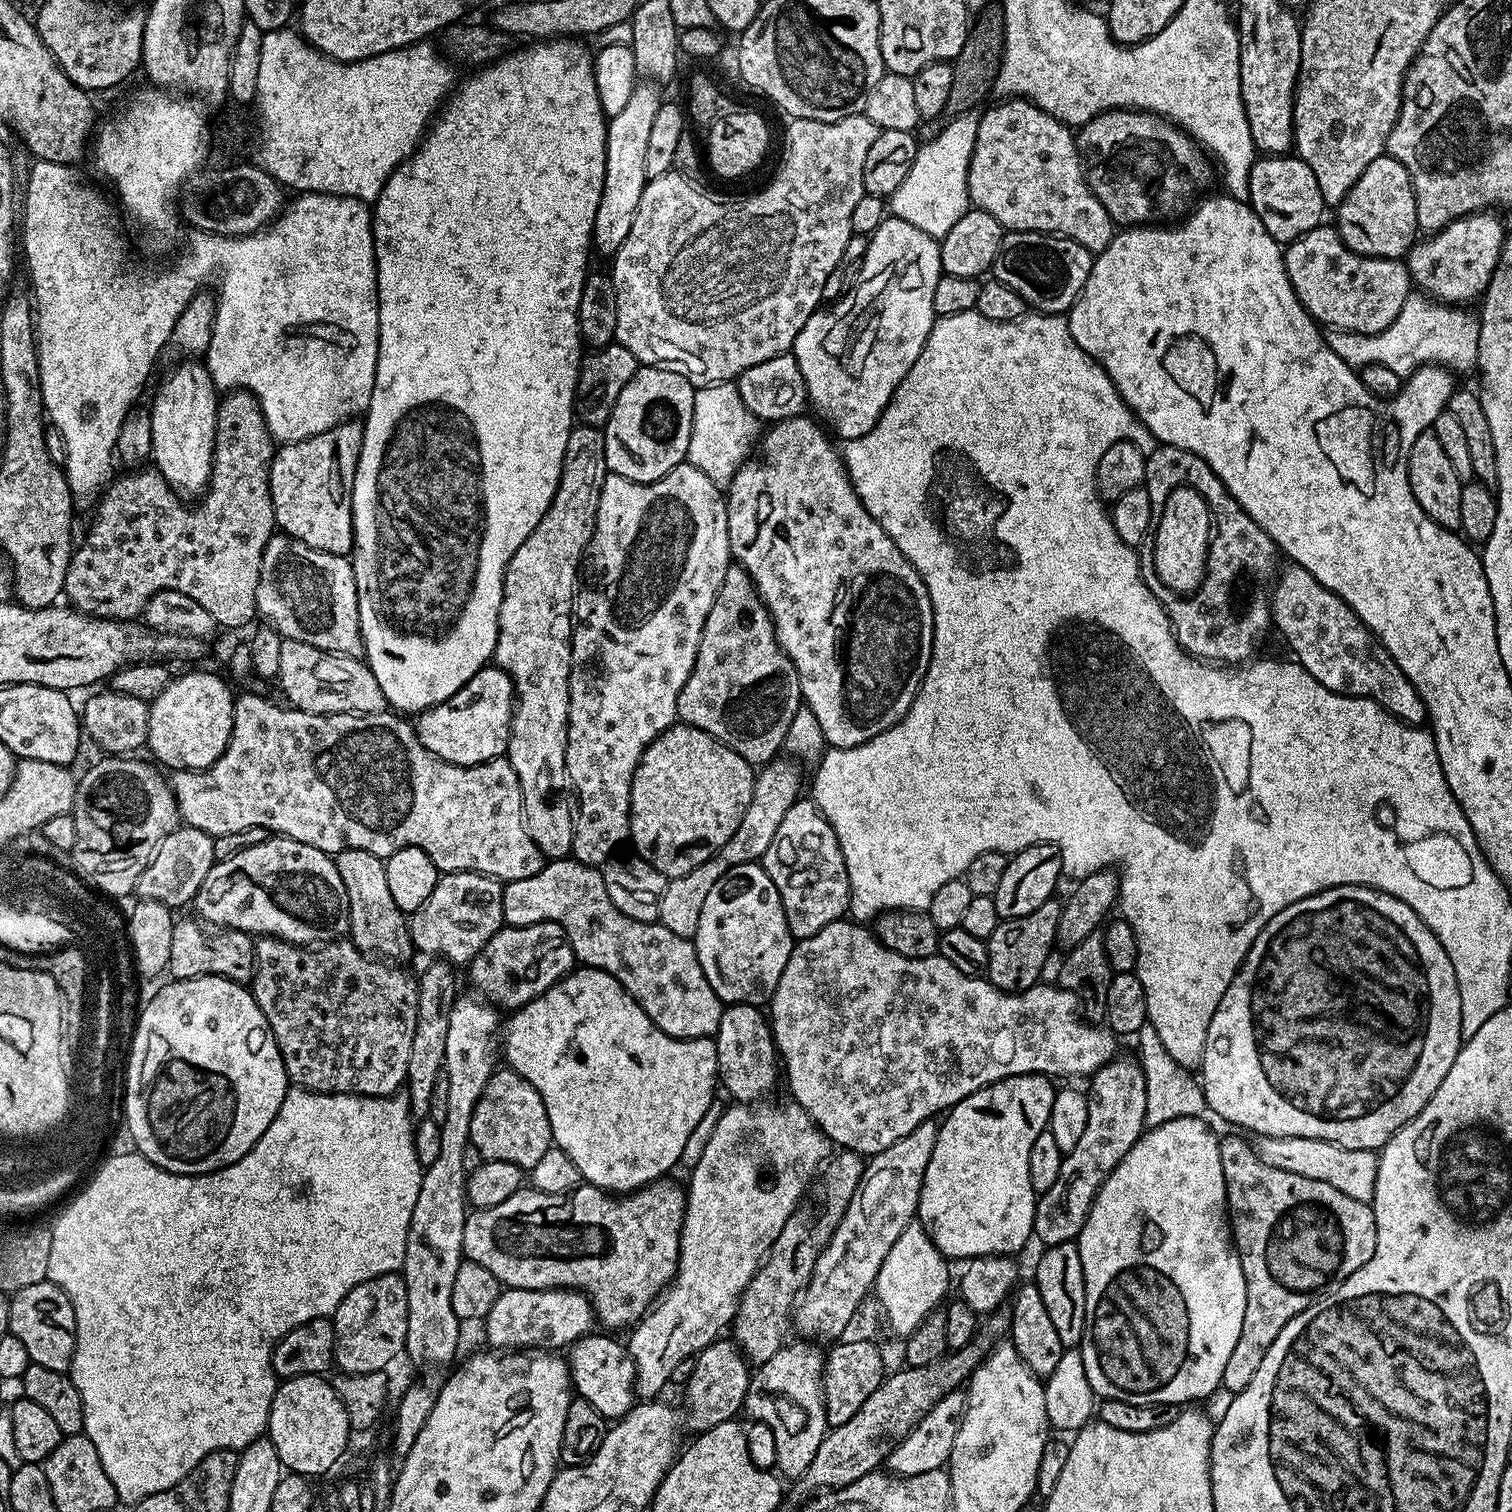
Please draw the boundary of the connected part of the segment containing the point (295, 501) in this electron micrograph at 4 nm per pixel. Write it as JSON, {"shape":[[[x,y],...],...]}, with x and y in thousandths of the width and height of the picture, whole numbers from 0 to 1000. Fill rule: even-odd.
{"shape":[[[228,279],[221,281],[213,287],[208,287],[206,293],[209,294],[209,296],[188,294],[185,297],[186,299],[183,302],[179,302],[180,310],[177,317],[179,327],[183,341],[183,348],[187,354],[192,354],[194,357],[199,357],[208,364],[218,365],[222,368],[230,368],[232,366],[234,362],[233,358],[233,319],[238,305],[240,290],[240,280]]]}

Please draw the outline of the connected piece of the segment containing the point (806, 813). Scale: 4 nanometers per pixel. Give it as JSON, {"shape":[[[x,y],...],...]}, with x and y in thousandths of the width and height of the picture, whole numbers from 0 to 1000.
{"shape":[[[530,528],[520,536],[509,562],[504,567],[504,573],[517,594],[524,622],[541,618],[544,612],[556,608],[562,603],[561,579],[556,558],[549,544],[536,528]]]}

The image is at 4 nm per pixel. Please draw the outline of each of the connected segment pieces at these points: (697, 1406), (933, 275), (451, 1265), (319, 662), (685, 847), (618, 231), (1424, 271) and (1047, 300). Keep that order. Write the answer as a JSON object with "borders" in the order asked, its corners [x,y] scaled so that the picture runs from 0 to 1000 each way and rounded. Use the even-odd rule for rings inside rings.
{"borders":[[[[474,885],[459,897],[459,909],[456,909],[452,919],[452,926],[455,928],[454,942],[462,948],[475,943],[475,940],[487,938],[490,936],[492,925],[495,921],[496,902],[483,886]]],[[[588,142],[577,153],[568,179],[566,193],[556,195],[552,200],[540,204],[522,231],[530,245],[536,269],[548,277],[547,282],[550,282],[556,292],[567,291],[578,284],[593,256],[599,250],[602,242],[607,239],[607,234],[610,234],[610,229],[612,229],[612,224],[620,210],[618,205],[618,189],[620,189],[623,182],[622,162],[620,157]]],[[[305,658],[298,669],[292,707],[298,713],[298,722],[295,742],[291,743],[292,756],[290,766],[280,772],[279,787],[276,787],[276,795],[274,795],[274,803],[269,816],[266,843],[269,848],[270,874],[267,891],[269,897],[275,902],[294,902],[304,889],[306,874],[300,869],[298,855],[300,853],[300,845],[303,843],[307,827],[307,810],[310,806],[310,802],[307,802],[308,776],[306,763],[311,755],[311,739],[313,739],[313,731],[316,731],[321,716],[329,706],[329,686],[332,683],[332,672],[331,675],[330,671],[325,667],[326,665],[312,659]]],[[[186,423],[187,440],[184,453],[192,468],[208,472],[226,472],[227,471],[253,471],[255,464],[250,448],[243,442],[240,436],[228,434],[224,431],[210,430],[202,425]]],[[[448,478],[441,481],[425,499],[419,509],[417,520],[417,538],[415,539],[415,552],[419,558],[420,565],[424,566],[433,575],[442,581],[456,578],[459,573],[464,573],[488,549],[493,533],[499,525],[500,511],[498,506],[493,504],[483,493],[473,489],[461,481]]],[[[421,55],[421,59],[417,62],[417,67],[414,67],[414,71],[402,81],[399,125],[398,134],[396,134],[396,142],[393,144],[392,153],[394,166],[397,166],[400,171],[407,169],[411,160],[414,160],[414,155],[417,155],[425,126],[429,120],[427,115],[427,93],[433,81],[433,75],[435,75],[438,68],[438,64],[433,60],[435,60],[431,55]]],[[[987,139],[974,140],[957,148],[953,153],[946,154],[942,159],[935,161],[930,170],[935,188],[953,201],[976,202],[984,190],[995,164],[996,151],[988,141]]],[[[667,152],[660,163],[660,168],[655,179],[658,185],[674,194],[678,202],[683,203],[683,201],[686,207],[704,208],[712,200],[715,192],[718,189],[723,171],[724,168],[721,165],[714,161],[712,159],[707,159],[706,156],[682,152]]]]}

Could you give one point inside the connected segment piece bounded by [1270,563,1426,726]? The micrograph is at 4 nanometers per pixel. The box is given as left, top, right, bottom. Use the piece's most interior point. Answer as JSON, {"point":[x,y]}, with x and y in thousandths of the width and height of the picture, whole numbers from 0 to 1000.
{"point":[880,424]}

